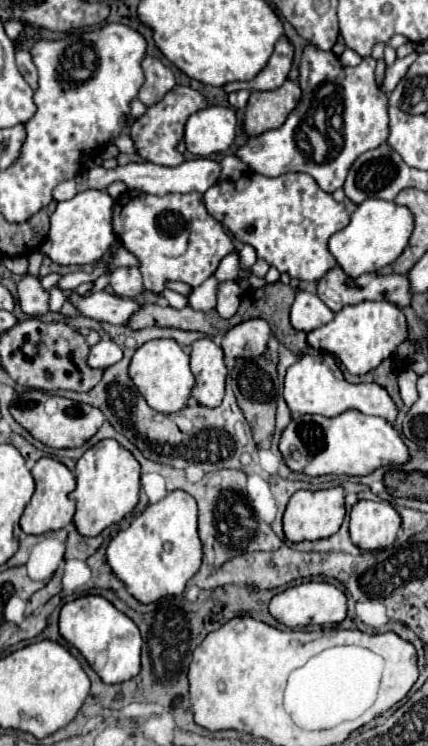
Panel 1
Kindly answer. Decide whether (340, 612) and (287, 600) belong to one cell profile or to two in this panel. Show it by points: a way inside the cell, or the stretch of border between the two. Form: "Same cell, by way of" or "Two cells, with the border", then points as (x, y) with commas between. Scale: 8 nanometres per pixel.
Same cell, by way of (316, 606)

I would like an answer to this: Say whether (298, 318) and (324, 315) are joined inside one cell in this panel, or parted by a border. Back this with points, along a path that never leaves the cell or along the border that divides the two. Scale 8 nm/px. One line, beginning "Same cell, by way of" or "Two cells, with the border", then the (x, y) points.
Same cell, by way of (311, 311)

